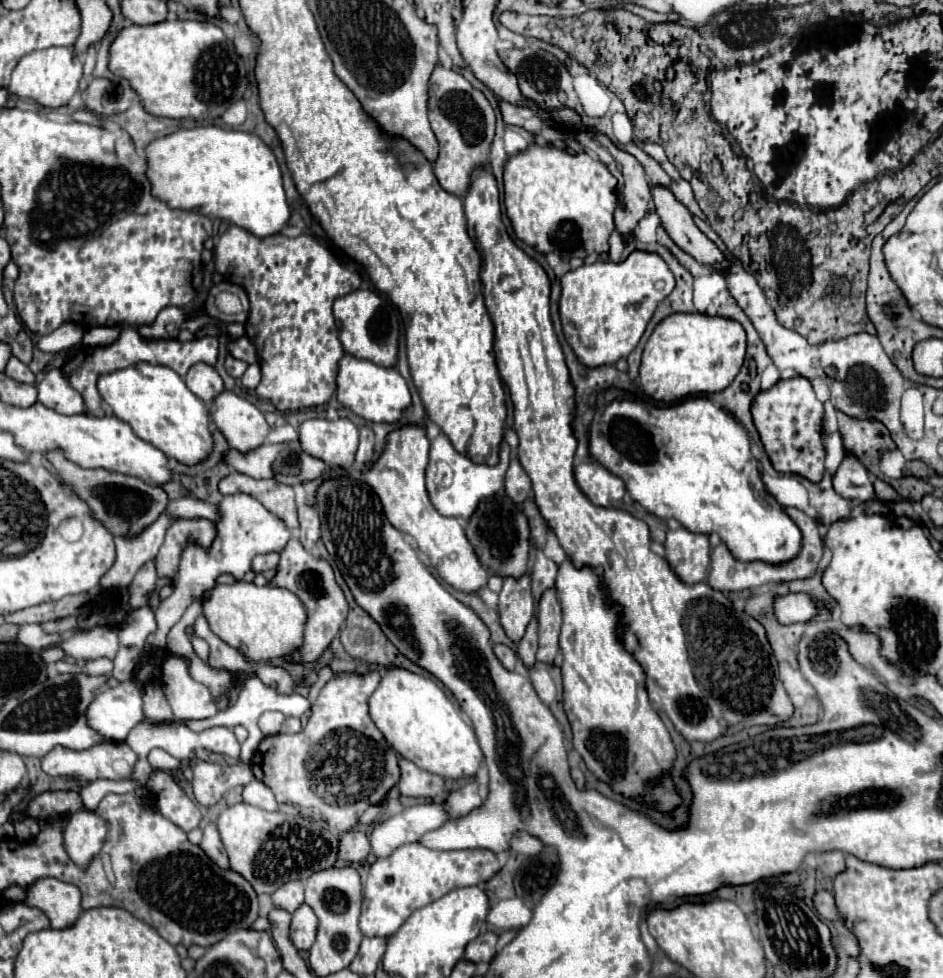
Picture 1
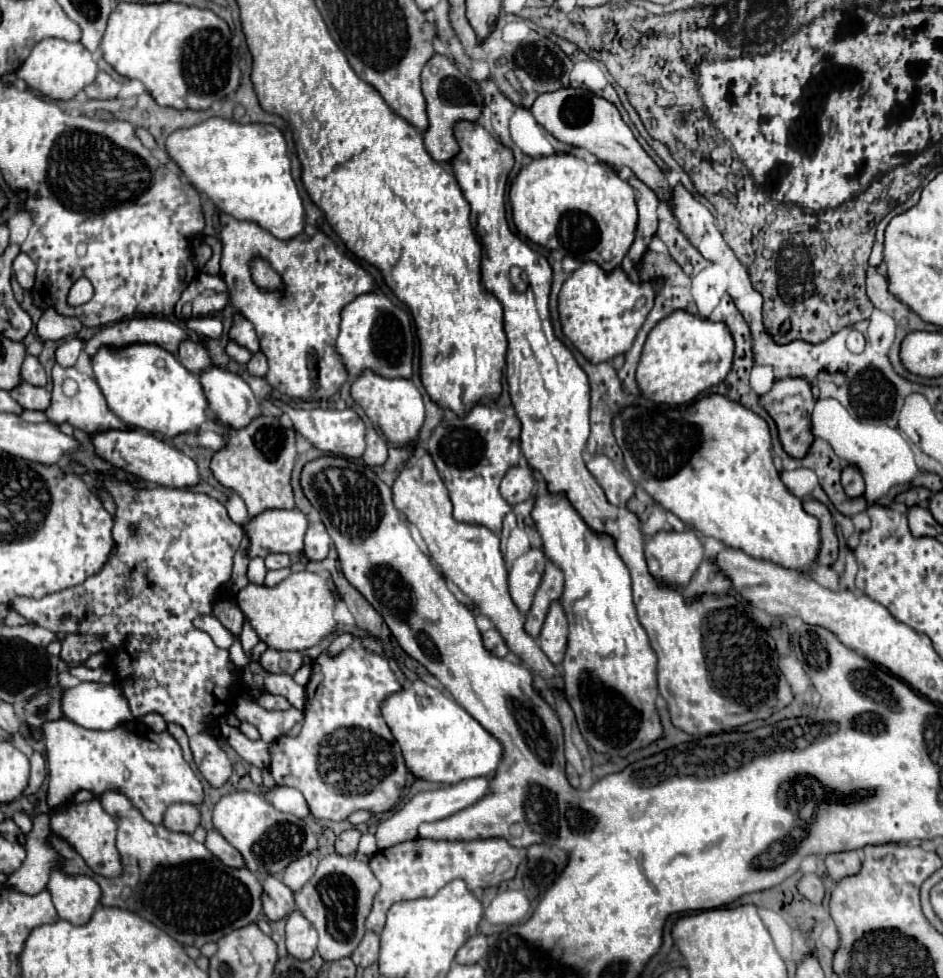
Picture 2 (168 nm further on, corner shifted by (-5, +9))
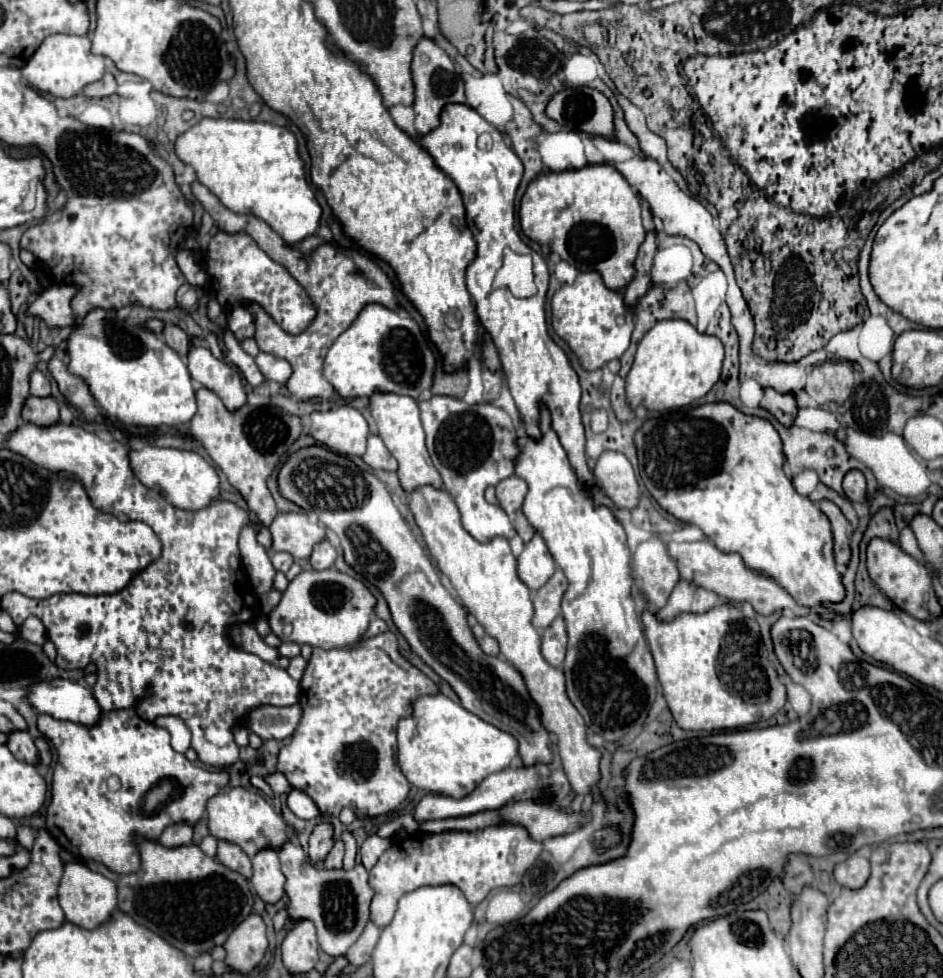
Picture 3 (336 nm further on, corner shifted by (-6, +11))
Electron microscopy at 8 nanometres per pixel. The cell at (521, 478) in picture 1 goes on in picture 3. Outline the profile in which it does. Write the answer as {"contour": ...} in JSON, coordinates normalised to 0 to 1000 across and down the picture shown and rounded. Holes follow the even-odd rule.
{"contour":[[[539,488],[534,492],[530,492],[526,496],[526,508],[530,512],[530,518],[543,527],[545,522],[549,522],[556,514],[556,508],[558,508],[558,502],[560,502],[560,496],[556,490],[551,488]]]}

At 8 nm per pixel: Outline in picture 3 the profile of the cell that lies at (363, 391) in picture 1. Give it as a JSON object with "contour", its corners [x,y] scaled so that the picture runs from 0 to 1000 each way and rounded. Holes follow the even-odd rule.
{"contour":[[[397,400],[392,404],[390,418],[392,418],[392,422],[401,435],[401,445],[405,447],[407,455],[414,459],[414,463],[422,471],[422,488],[424,488],[428,502],[437,504],[441,498],[448,498],[448,496],[469,498],[469,490],[467,490],[462,478],[458,475],[458,469],[456,469],[452,455],[450,455],[452,447],[450,447],[450,439],[448,439],[448,430],[445,430],[445,418],[443,418],[441,408],[437,408],[433,404],[422,404],[422,402]]]}

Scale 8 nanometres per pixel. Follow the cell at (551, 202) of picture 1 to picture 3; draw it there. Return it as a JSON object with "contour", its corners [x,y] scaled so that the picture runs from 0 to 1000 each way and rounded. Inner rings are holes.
{"contour":[[[645,167],[621,169],[607,175],[577,175],[566,181],[551,206],[551,232],[558,242],[573,251],[581,251],[613,277],[634,277],[641,289],[653,298],[662,296],[668,283],[672,283],[672,263],[685,242],[679,222],[679,203],[672,199],[666,185]]]}

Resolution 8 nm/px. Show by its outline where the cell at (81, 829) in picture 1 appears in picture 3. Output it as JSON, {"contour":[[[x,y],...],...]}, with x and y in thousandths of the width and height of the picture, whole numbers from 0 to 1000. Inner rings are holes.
{"contour":[[[125,725],[108,731],[104,745],[91,745],[76,737],[64,737],[53,731],[40,731],[40,747],[59,766],[59,784],[55,792],[55,817],[49,829],[49,848],[62,858],[62,864],[74,870],[78,876],[91,880],[100,878],[112,884],[121,893],[144,893],[148,889],[146,868],[140,860],[140,852],[151,852],[161,860],[168,860],[176,844],[197,839],[206,844],[216,835],[221,819],[231,813],[240,801],[240,790],[212,786],[201,780],[193,770],[180,764],[180,749],[174,743],[148,735],[142,725]],[[117,792],[125,792],[129,805],[117,809],[112,799]]]}

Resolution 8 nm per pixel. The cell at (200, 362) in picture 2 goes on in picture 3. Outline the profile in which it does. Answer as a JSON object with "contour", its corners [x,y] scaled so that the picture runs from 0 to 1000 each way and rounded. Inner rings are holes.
{"contour":[[[176,332],[172,343],[174,343],[174,349],[176,349],[191,365],[197,367],[199,359],[201,359],[201,349],[204,349],[204,347],[199,345],[199,340],[197,340],[195,336],[187,334],[187,332]]]}

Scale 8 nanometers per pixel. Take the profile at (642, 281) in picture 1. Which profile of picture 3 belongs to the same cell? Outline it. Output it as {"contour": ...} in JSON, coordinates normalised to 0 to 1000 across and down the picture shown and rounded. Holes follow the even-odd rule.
{"contour":[[[634,277],[613,279],[609,289],[596,291],[585,304],[585,334],[613,363],[619,377],[636,377],[649,367],[657,367],[668,353],[672,338],[672,314],[662,308],[660,298],[645,296]]]}

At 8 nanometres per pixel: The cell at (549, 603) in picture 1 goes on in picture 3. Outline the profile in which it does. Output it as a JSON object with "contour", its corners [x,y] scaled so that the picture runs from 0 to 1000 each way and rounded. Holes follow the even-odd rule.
{"contour":[[[590,631],[585,635],[583,641],[579,641],[575,645],[575,670],[577,674],[587,680],[587,682],[596,682],[598,670],[600,670],[600,637],[596,631]]]}

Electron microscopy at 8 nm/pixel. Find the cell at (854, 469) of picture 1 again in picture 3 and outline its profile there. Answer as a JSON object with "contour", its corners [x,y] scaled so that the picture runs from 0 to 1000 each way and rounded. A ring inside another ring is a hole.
{"contour":[[[903,480],[895,488],[895,504],[903,514],[914,514],[918,512],[918,490],[912,482]]]}

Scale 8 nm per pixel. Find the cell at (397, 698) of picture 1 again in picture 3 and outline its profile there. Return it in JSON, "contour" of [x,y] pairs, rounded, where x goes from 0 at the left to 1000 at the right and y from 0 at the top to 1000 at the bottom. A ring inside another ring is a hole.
{"contour":[[[469,709],[448,711],[437,719],[437,731],[422,737],[422,782],[431,797],[452,809],[492,815],[513,794],[532,788],[549,772],[549,758],[511,737]]]}

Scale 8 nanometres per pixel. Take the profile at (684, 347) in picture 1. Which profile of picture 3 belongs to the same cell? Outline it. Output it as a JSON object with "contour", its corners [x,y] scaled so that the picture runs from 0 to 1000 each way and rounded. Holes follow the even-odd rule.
{"contour":[[[723,326],[700,328],[677,351],[672,373],[664,385],[664,404],[668,416],[677,412],[685,418],[725,416],[744,408],[766,383],[768,353],[761,345],[742,340],[734,330]]]}

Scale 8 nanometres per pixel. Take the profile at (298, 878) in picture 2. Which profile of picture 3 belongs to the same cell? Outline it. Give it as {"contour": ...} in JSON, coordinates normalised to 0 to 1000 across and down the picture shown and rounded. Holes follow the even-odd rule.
{"contour":[[[341,842],[335,844],[335,848],[329,854],[329,868],[327,868],[327,882],[335,884],[337,880],[344,880],[348,870],[352,868],[352,844]]]}

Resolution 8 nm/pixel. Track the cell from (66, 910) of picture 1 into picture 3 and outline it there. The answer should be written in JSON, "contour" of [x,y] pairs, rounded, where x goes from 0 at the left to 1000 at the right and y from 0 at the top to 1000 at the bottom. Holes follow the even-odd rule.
{"contour":[[[72,882],[68,884],[68,895],[62,907],[62,921],[70,942],[87,950],[102,950],[106,944],[115,942],[123,929],[123,903],[106,893],[95,891],[89,882]]]}

